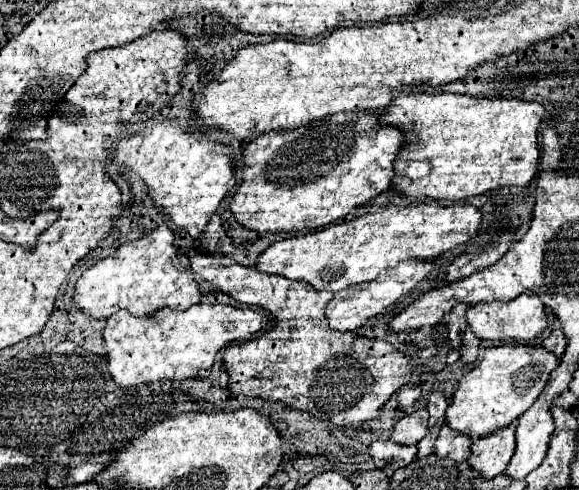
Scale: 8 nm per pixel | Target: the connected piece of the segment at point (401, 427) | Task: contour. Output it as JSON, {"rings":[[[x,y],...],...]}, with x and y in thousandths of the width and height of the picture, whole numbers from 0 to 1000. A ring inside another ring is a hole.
{"rings":[[[724,835],[710,847],[699,847],[682,863],[675,896],[693,908],[720,908],[737,888],[737,855],[737,835]]]}

